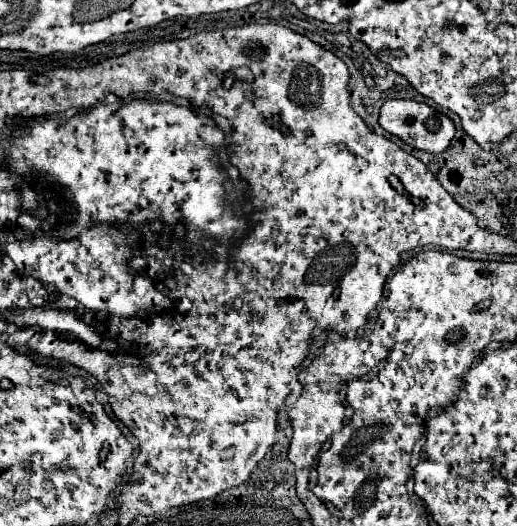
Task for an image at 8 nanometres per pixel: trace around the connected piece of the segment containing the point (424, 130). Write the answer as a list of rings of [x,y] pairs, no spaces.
[[[389,99],[389,101],[385,101],[383,107],[381,107],[379,125],[387,133],[391,133],[391,135],[399,137],[401,141],[409,143],[411,147],[423,149],[423,151],[429,151],[429,153],[443,153],[449,147],[449,143],[455,135],[455,125],[447,115],[435,111],[433,107],[429,107],[425,103],[417,103],[417,101],[409,101],[409,99]]]

